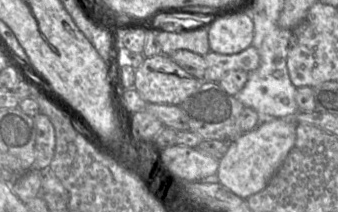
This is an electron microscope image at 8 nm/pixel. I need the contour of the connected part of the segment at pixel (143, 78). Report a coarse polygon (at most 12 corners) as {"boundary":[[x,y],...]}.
{"boundary":[[168,55],[144,59],[134,88],[148,103],[180,105],[201,81]]}

